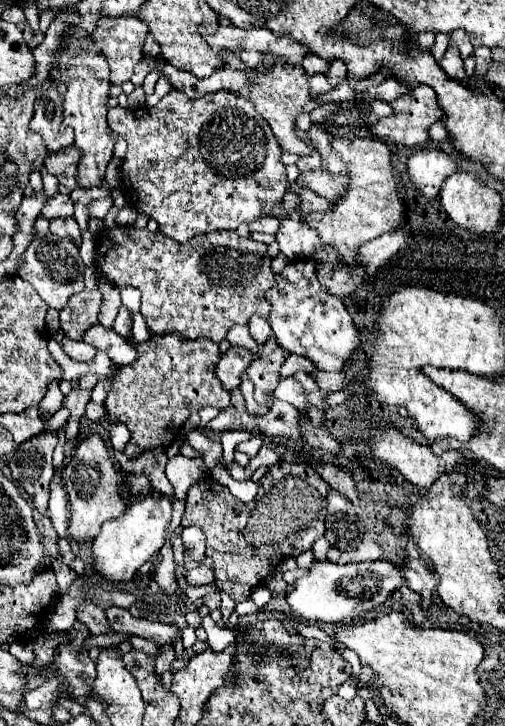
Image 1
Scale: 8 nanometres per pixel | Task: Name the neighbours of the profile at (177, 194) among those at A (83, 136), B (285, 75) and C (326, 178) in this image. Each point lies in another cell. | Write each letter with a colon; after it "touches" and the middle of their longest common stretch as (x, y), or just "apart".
A: touches (108, 123)
B: touches (267, 123)
C: touches (314, 192)

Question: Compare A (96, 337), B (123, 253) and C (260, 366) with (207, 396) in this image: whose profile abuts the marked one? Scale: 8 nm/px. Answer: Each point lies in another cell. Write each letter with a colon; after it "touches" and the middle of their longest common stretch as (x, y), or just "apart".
A: touches (135, 350)
B: touches (186, 337)
C: apart

